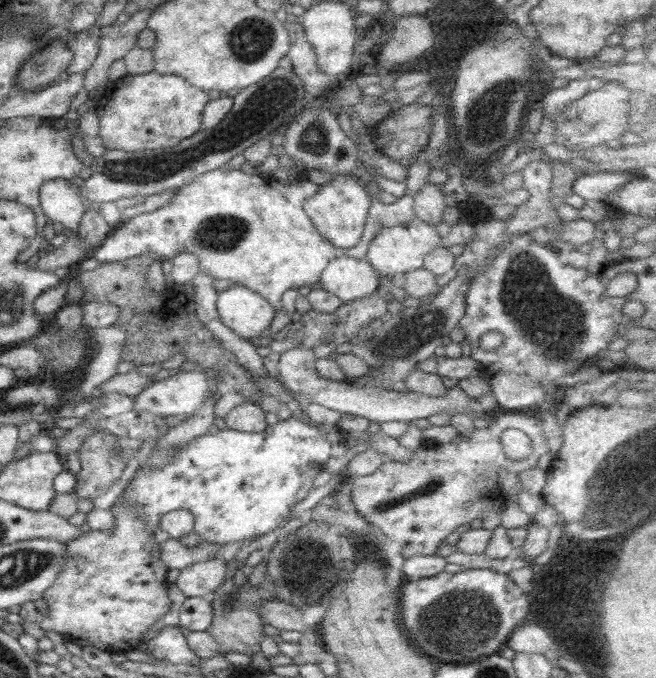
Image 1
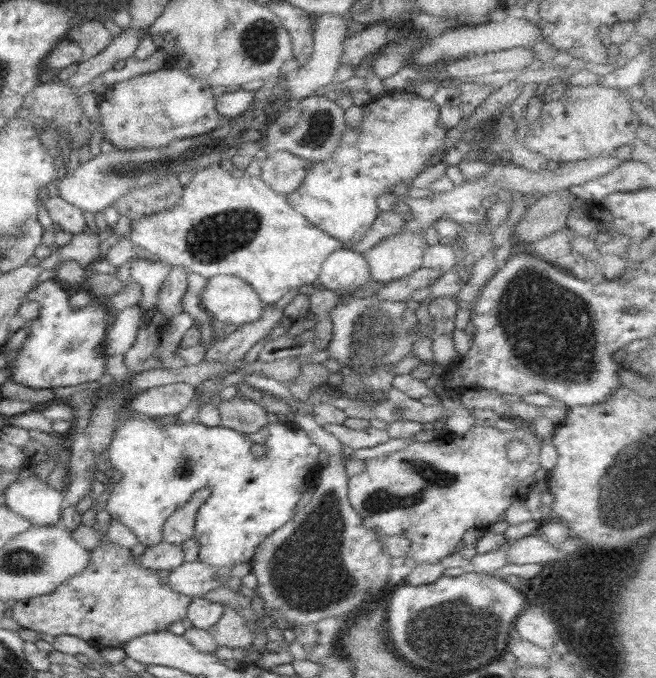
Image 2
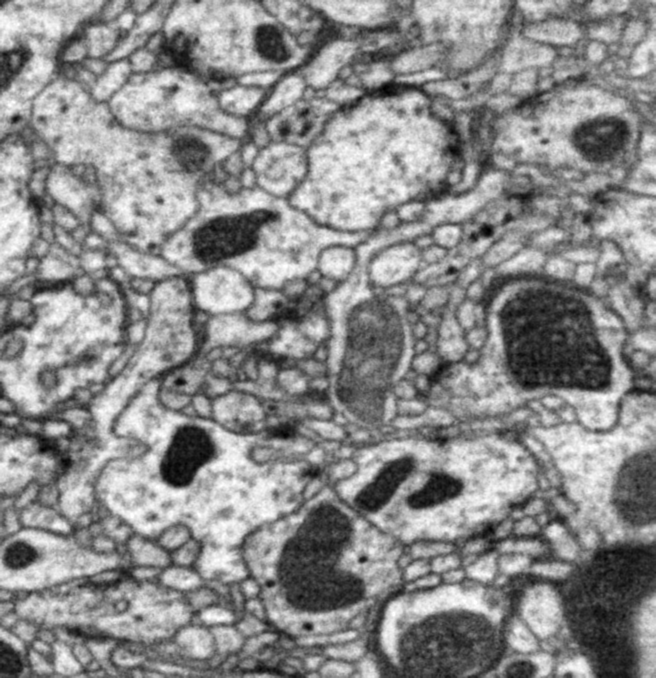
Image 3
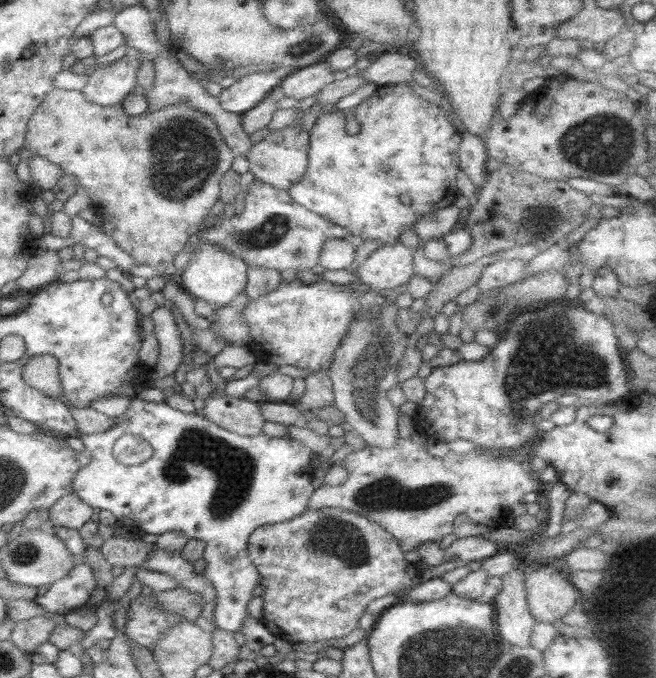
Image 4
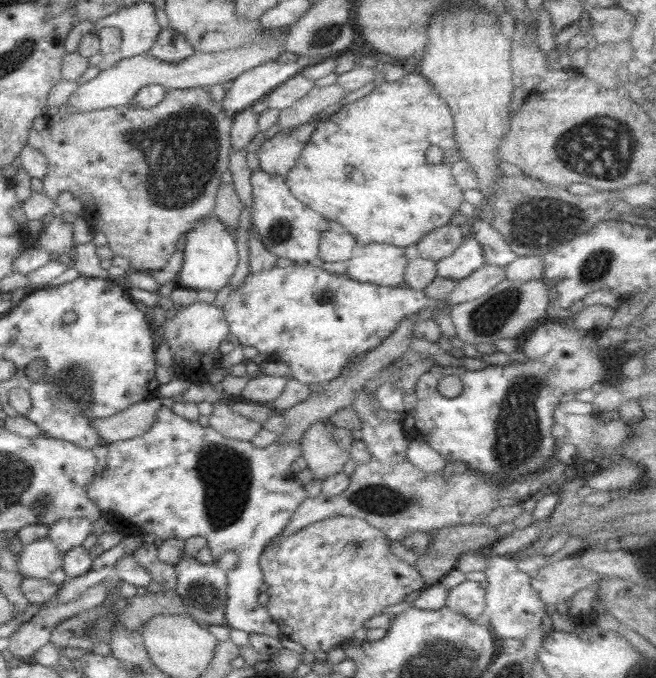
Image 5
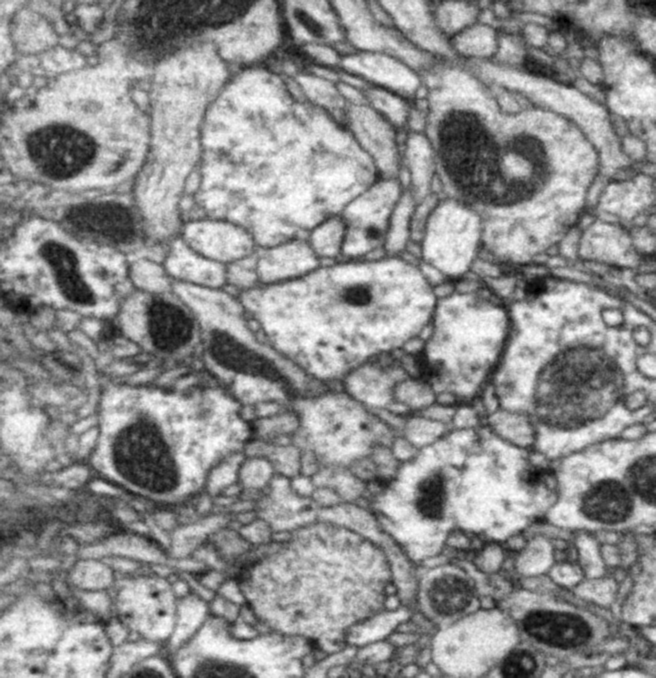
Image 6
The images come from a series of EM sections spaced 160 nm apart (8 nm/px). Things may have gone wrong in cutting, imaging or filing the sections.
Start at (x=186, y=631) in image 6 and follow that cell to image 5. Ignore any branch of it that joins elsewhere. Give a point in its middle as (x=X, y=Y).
(x=468, y=599)

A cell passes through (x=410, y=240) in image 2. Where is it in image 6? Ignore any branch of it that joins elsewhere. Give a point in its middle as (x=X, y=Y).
(x=296, y=258)

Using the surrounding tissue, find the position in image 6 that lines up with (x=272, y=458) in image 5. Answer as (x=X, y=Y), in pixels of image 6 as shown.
(x=383, y=458)

